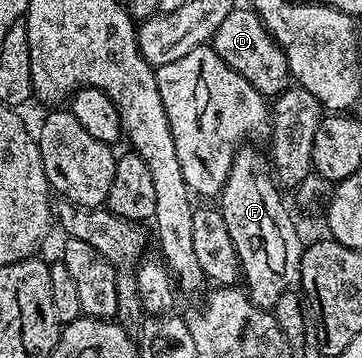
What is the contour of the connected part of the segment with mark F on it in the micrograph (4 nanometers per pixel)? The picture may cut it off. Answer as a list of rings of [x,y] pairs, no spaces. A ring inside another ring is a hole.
[[[241,147],[219,194],[223,223],[227,223],[231,243],[235,243],[235,251],[241,260],[244,292],[260,309],[268,310],[272,310],[279,297],[301,280],[303,240],[295,230],[289,229],[293,225],[293,217],[281,202],[277,189],[279,185],[266,156],[264,159],[257,147]],[[281,229],[289,229],[285,237]]]

